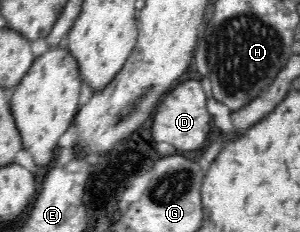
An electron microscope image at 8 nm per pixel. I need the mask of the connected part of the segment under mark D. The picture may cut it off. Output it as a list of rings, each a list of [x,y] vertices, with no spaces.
[[[188,80],[180,86],[176,86],[164,102],[160,102],[156,114],[154,114],[154,124],[152,124],[152,138],[156,142],[168,142],[178,150],[196,150],[204,146],[208,134],[210,134],[210,114],[206,110],[206,94],[200,82]]]

